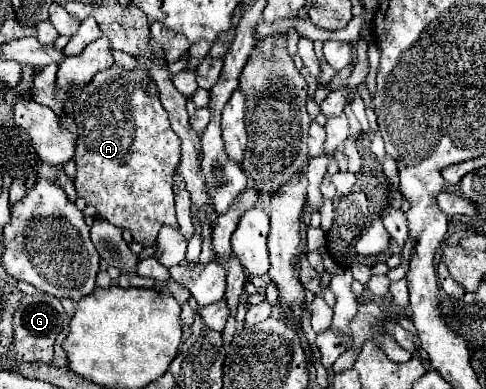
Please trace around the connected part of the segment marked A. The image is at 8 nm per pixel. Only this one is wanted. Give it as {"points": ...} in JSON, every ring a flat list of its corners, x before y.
{"points":[[114,63,110,69,96,73,74,97,72,113,78,127,76,145,76,193,86,199,86,205,96,207,98,215,112,221,120,229,128,229,134,241,152,245,162,225,176,227,172,175,180,161,180,139,172,131,168,113,156,95,148,95,150,79,142,69,122,69]]}

